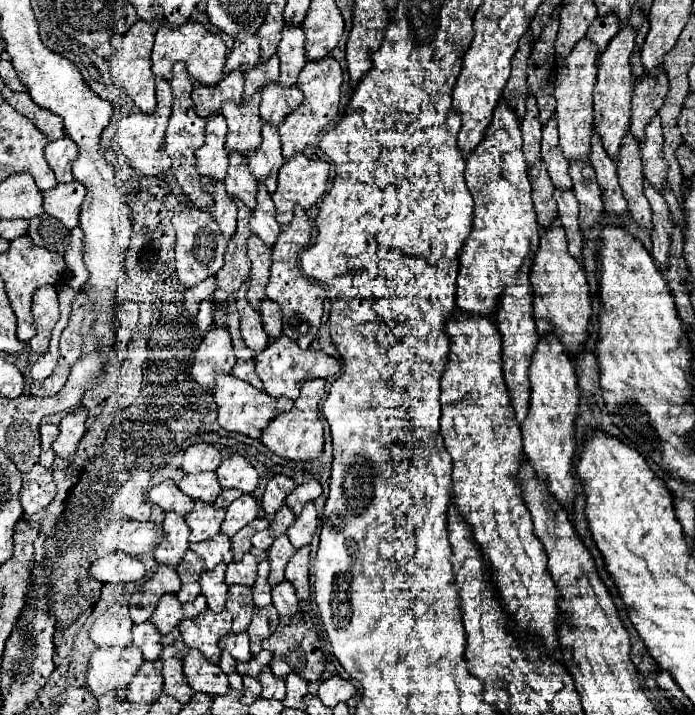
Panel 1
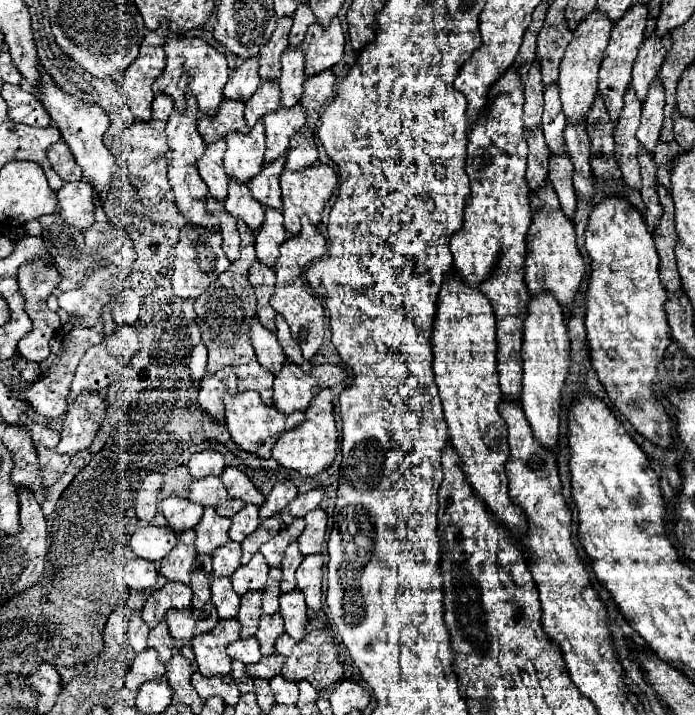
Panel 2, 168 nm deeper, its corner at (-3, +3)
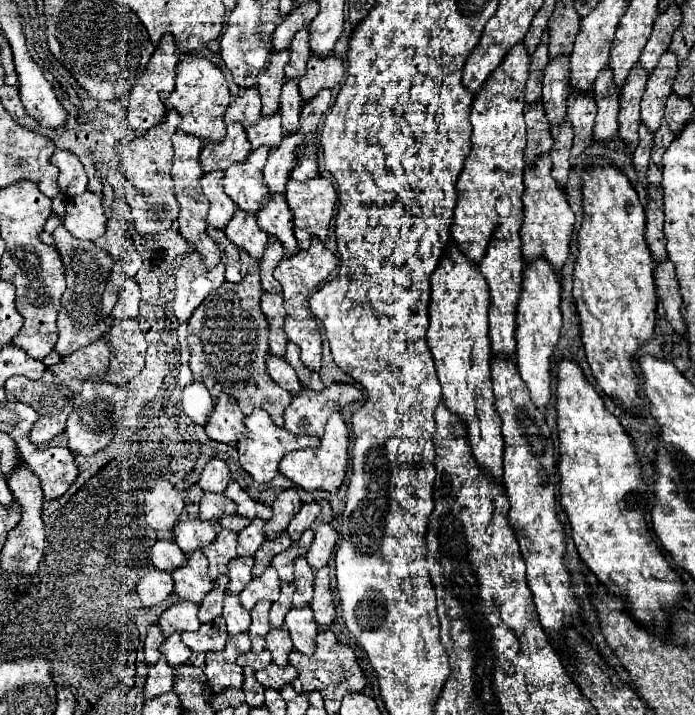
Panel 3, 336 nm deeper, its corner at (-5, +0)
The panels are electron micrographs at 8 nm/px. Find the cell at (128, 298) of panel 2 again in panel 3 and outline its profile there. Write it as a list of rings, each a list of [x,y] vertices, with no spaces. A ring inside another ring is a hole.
[[[134,280],[126,282],[124,288],[120,291],[116,306],[114,306],[114,310],[111,312],[113,318],[120,320],[128,317],[133,318],[133,308],[135,308],[135,311],[138,310],[138,314],[140,314],[140,302],[142,302],[144,290],[140,288],[140,297],[137,296],[136,298],[130,297],[132,292],[138,292],[138,284]]]

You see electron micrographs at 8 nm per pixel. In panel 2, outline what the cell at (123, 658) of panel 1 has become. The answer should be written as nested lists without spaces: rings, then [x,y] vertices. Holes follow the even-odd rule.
[[[148,647],[136,655],[132,667],[124,677],[124,687],[138,689],[146,679],[152,679],[158,675],[164,675],[164,665],[158,661],[156,651]]]

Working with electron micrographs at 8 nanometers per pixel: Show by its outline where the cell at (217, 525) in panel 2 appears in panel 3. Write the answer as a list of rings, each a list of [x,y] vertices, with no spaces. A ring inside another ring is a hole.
[[[220,528],[220,534],[218,534],[216,542],[212,546],[206,546],[202,552],[210,562],[210,572],[208,574],[210,574],[212,580],[228,574],[230,560],[234,560],[238,556],[236,554],[236,532]]]

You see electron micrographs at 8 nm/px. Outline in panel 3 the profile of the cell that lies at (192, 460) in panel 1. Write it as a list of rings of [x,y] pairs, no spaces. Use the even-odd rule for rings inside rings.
[[[210,460],[200,476],[200,488],[204,492],[222,494],[230,482],[230,470],[224,460]]]

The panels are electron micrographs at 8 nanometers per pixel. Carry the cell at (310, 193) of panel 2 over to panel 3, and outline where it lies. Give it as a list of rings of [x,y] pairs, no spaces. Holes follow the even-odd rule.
[[[316,176],[312,180],[306,182],[296,182],[290,180],[286,186],[286,202],[294,214],[294,234],[298,240],[300,250],[308,250],[310,248],[310,238],[316,236],[320,238],[320,242],[328,242],[328,228],[330,228],[330,220],[334,214],[334,206],[336,206],[338,194],[332,186],[332,182],[324,176]]]

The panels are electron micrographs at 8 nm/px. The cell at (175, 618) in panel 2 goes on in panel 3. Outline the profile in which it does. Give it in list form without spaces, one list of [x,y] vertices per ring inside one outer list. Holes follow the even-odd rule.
[[[218,616],[210,624],[202,624],[196,634],[182,634],[182,642],[194,652],[218,652],[224,650],[228,640],[226,622]]]

